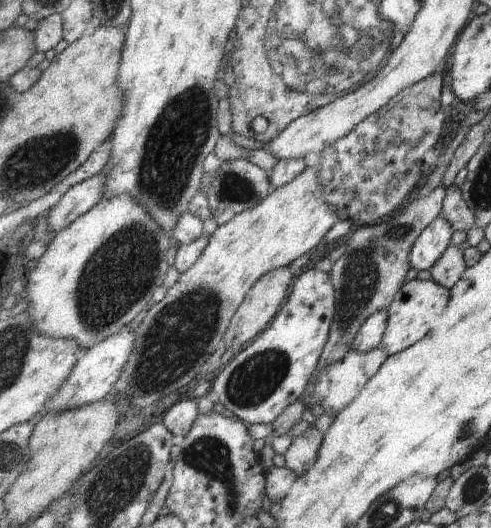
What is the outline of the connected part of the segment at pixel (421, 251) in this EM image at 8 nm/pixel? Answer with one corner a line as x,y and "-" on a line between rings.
441,215
436,216
412,243
408,252
409,268
417,272
429,270
450,245
452,232
448,222

